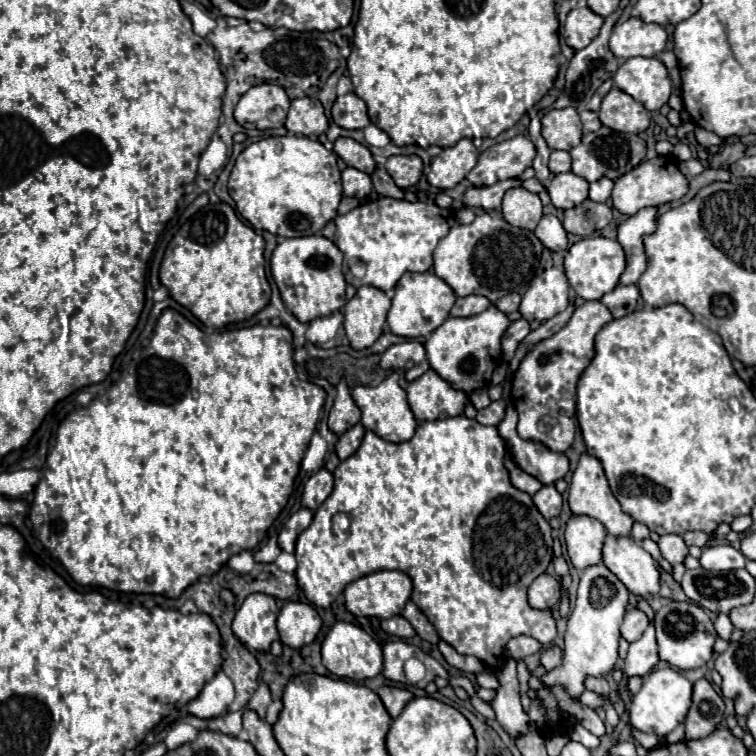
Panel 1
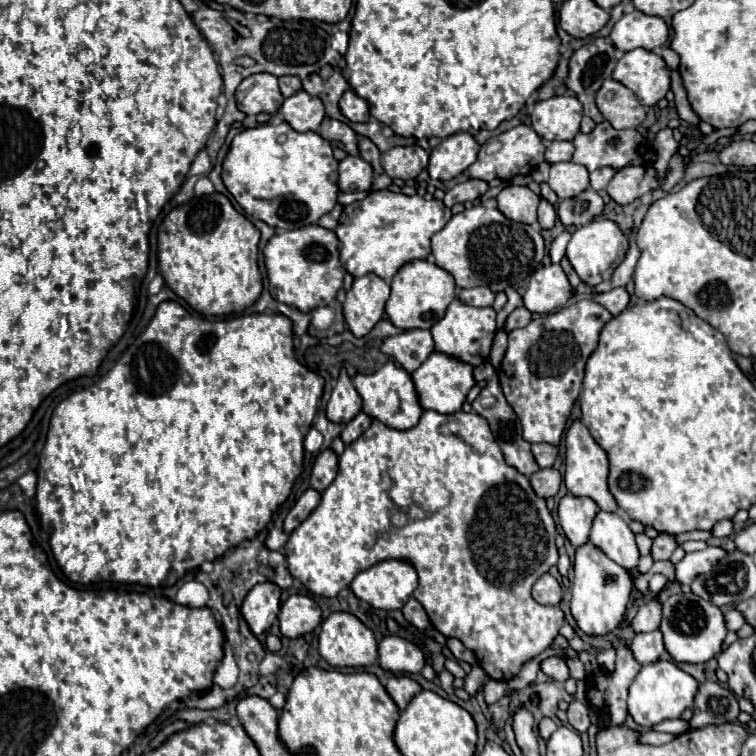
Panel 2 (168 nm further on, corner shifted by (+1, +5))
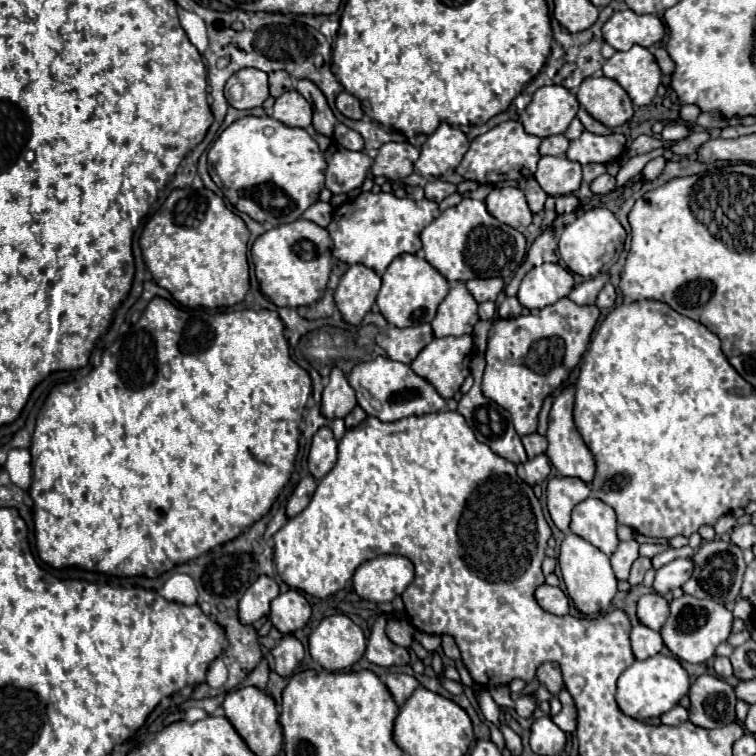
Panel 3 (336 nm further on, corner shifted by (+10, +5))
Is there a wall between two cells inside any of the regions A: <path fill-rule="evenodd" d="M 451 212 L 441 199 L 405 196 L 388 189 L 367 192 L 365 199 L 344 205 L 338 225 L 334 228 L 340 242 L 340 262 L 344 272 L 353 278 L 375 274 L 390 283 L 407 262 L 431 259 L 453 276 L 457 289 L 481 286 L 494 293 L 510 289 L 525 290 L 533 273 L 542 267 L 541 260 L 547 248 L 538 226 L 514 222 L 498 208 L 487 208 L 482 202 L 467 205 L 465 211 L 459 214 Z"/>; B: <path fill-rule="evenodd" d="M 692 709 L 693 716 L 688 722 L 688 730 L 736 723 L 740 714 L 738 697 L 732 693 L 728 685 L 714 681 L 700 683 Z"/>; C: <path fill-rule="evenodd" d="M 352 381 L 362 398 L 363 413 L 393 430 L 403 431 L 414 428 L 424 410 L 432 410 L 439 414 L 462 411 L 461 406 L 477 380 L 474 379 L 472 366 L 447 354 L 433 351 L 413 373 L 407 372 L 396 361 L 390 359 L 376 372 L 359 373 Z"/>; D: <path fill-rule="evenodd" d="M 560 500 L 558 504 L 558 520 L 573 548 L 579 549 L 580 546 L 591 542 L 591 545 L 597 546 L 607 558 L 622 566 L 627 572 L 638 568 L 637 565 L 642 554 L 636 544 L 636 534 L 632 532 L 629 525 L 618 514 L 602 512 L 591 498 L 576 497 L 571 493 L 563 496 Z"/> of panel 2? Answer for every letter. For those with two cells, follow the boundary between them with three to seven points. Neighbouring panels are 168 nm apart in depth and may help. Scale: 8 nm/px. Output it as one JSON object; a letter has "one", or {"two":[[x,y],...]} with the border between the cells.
{"A":{"two":[[454,215],[430,238],[431,258]]},"B":"one","C":{"two":[[411,373],[410,378],[418,403],[423,411]]},"D":{"two":[[599,510],[592,520],[588,535],[590,541]]}}

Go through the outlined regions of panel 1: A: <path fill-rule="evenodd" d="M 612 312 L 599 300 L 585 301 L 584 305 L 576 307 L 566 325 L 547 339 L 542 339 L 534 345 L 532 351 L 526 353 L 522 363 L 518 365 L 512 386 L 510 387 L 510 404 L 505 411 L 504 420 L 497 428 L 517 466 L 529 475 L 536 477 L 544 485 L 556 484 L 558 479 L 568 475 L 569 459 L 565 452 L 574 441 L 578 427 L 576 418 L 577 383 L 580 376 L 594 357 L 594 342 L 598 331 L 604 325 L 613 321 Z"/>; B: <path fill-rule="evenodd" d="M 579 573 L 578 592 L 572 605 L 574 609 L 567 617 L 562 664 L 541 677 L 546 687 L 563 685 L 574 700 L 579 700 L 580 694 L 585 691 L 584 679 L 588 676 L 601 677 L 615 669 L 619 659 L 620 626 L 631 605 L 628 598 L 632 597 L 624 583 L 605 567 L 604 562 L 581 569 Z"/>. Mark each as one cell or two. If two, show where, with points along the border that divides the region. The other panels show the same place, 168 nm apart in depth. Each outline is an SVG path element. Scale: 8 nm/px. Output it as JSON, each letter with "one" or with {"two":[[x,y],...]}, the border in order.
{"A":{"two":[[510,402],[517,414],[516,431],[522,438],[541,442],[556,452],[564,453]]},"B":"one"}

